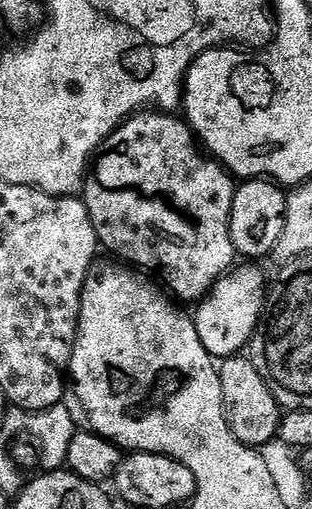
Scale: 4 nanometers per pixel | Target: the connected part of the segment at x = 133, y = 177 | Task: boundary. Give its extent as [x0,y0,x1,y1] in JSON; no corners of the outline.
[85,110,237,302]

